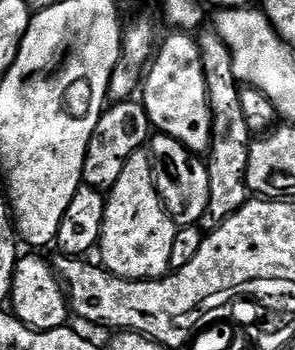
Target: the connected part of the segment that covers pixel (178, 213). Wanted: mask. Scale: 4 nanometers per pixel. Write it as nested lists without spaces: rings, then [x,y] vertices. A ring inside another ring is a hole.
[[[163,134],[151,137],[150,155],[156,189],[170,218],[182,228],[199,225],[206,214],[206,206],[210,202],[210,174],[207,163],[197,153],[182,146],[182,142]]]

